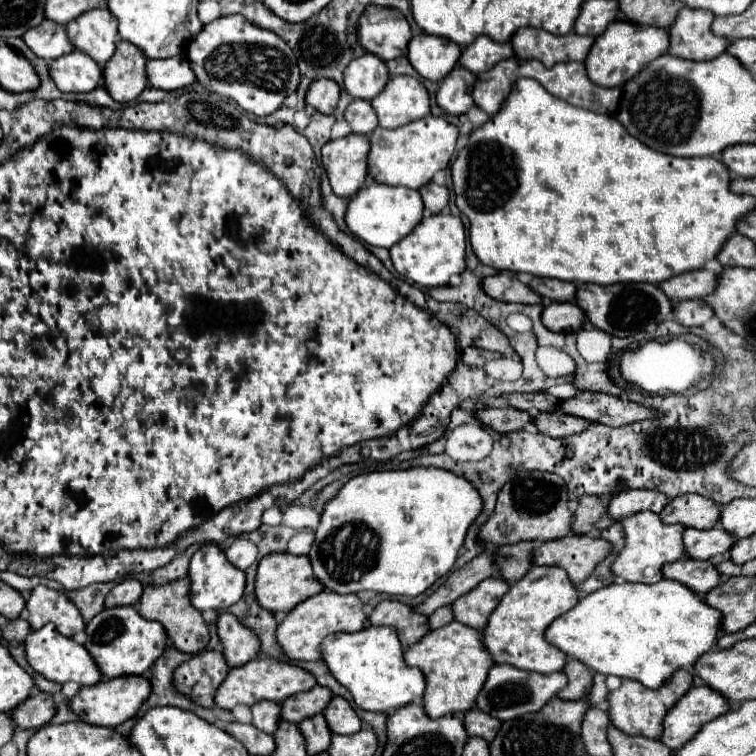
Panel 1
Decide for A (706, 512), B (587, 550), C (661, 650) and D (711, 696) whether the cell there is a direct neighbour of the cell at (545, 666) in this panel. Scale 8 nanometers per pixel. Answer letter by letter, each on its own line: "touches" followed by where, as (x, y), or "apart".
A: apart
B: touches (562, 568)
C: touches (552, 623)
D: apart

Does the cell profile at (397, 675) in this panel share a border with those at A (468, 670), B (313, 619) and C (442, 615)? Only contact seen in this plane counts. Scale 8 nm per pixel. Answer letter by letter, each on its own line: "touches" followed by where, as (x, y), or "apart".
A: touches (420, 670)
B: touches (339, 632)
C: apart

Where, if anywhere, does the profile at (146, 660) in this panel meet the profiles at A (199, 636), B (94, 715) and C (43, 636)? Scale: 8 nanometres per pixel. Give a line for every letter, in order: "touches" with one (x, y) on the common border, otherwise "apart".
A: touches (154, 620)
B: touches (124, 675)
C: touches (94, 660)

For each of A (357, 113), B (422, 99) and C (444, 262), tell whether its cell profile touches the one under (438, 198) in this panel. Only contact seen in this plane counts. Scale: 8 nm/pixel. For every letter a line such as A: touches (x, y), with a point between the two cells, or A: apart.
A: apart
B: apart
C: touches (432, 213)

